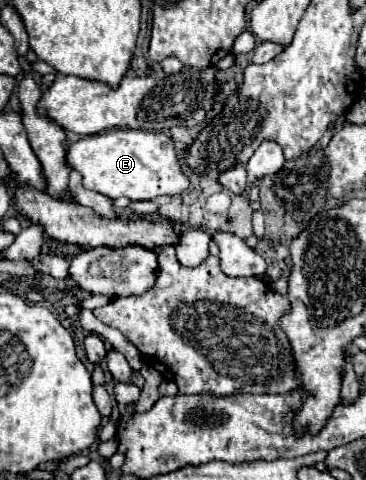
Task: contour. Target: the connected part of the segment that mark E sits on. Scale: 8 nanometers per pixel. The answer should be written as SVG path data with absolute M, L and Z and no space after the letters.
M111 130L111 132L101 132L95 136L85 136L79 142L75 142L69 150L67 150L67 164L75 170L81 172L83 176L83 186L87 190L99 192L111 200L125 196L131 202L139 202L139 200L155 200L159 196L175 196L181 194L185 190L189 190L189 178L187 174L181 170L181 158L179 158L179 150L175 148L173 140L161 132L147 132L147 130Z

